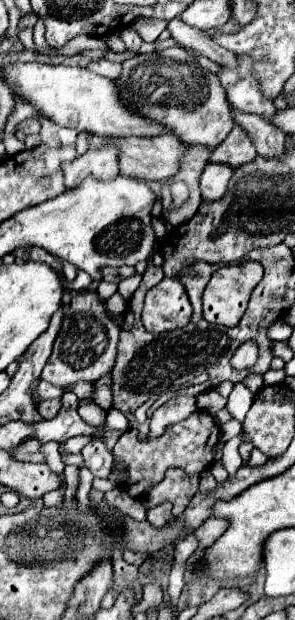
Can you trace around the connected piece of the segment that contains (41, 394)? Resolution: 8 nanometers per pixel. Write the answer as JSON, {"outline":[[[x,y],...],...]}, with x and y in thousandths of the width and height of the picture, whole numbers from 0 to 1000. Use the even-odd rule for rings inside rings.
{"outline":[[[136,613],[129,619],[129,648],[122,655],[146,645],[176,645],[183,642],[207,642],[217,635],[210,626],[197,626],[153,613]]]}

